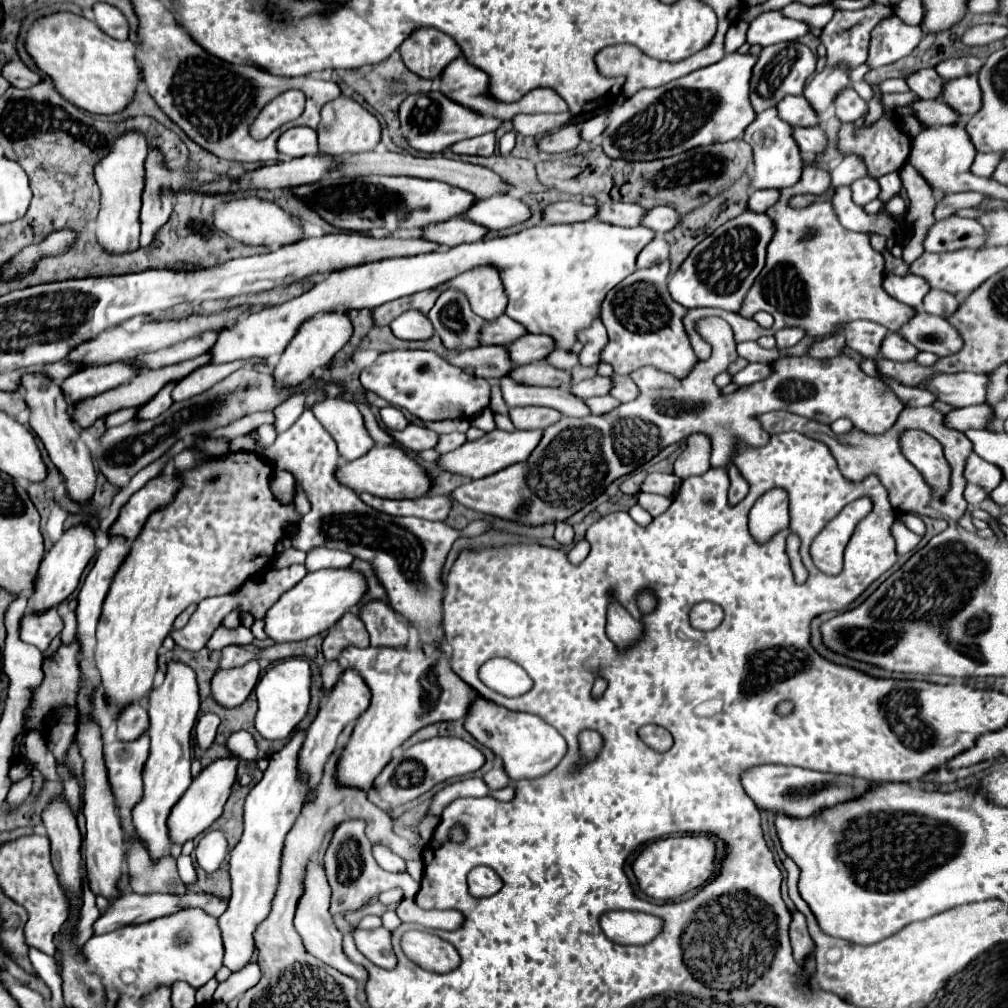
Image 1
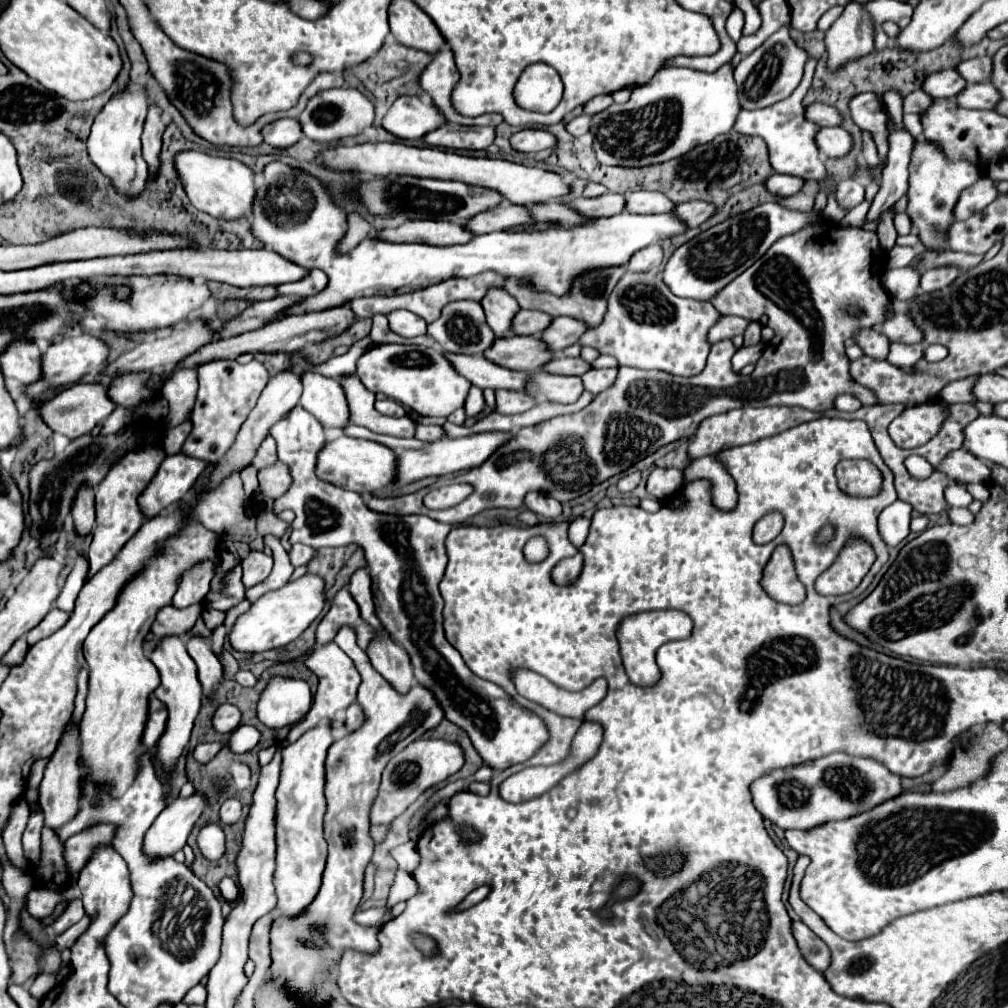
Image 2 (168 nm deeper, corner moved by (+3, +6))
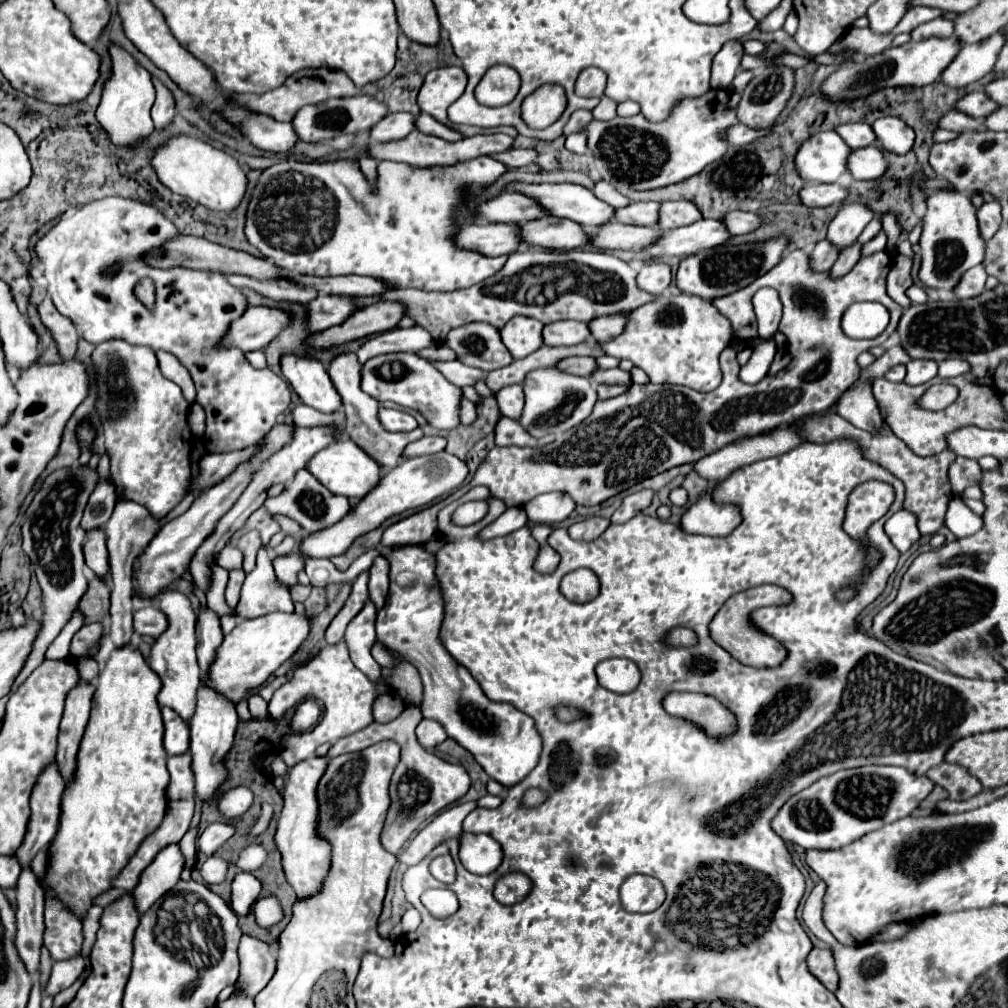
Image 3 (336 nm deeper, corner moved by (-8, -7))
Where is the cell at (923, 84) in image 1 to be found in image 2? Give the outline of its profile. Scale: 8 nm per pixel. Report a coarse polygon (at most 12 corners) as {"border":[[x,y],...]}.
{"border":[[955,69],[931,73],[923,91],[957,97],[967,81]]}

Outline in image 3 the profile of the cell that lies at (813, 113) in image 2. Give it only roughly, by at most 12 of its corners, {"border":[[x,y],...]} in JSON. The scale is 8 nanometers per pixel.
{"border":[[848,122],[834,130],[850,148],[876,142],[872,126]]}

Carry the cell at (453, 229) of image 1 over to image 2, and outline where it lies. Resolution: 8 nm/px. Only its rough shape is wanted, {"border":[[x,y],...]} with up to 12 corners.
{"border":[[503,201],[467,221],[475,235],[533,225],[531,209]]}

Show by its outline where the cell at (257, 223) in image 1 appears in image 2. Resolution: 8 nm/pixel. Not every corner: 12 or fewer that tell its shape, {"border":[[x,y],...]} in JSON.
{"border":[[201,151],[173,157],[189,201],[219,219],[251,211],[253,171]]}

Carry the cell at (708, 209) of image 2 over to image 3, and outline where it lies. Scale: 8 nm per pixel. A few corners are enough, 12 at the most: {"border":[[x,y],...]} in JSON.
{"border":[[728,212],[730,234],[746,234],[760,224],[754,212]]}

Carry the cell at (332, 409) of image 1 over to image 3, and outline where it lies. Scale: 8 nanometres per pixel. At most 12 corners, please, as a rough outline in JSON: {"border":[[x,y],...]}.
{"border":[[284,356],[284,378],[306,406],[332,414],[340,394],[318,360]]}

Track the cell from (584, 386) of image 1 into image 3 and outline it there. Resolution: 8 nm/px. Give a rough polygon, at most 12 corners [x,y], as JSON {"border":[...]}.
{"border":[[556,368],[526,374],[520,424],[562,434],[596,404],[588,378]]}

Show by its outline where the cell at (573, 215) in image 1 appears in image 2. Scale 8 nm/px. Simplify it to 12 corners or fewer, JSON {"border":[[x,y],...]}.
{"border":[[605,193],[577,199],[573,207],[587,217],[625,211],[625,195]]}

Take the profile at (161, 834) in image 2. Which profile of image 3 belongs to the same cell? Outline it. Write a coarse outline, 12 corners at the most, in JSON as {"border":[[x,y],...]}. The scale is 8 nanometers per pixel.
{"border":[[164,846],[142,872],[134,898],[148,910],[180,880],[180,846]]}

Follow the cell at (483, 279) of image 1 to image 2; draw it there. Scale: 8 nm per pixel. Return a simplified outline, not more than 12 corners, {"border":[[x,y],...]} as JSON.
{"border":[[491,289],[481,301],[495,337],[513,333],[521,309],[503,289]]}

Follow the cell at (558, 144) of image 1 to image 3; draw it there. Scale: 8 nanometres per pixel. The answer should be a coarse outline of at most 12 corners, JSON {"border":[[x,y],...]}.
{"border":[[512,148],[500,158],[510,168],[532,164],[538,158],[534,148]]}

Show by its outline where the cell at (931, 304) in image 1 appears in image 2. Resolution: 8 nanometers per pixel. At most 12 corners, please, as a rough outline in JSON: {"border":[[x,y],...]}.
{"border":[[927,269],[921,275],[925,293],[951,285],[959,269]]}

